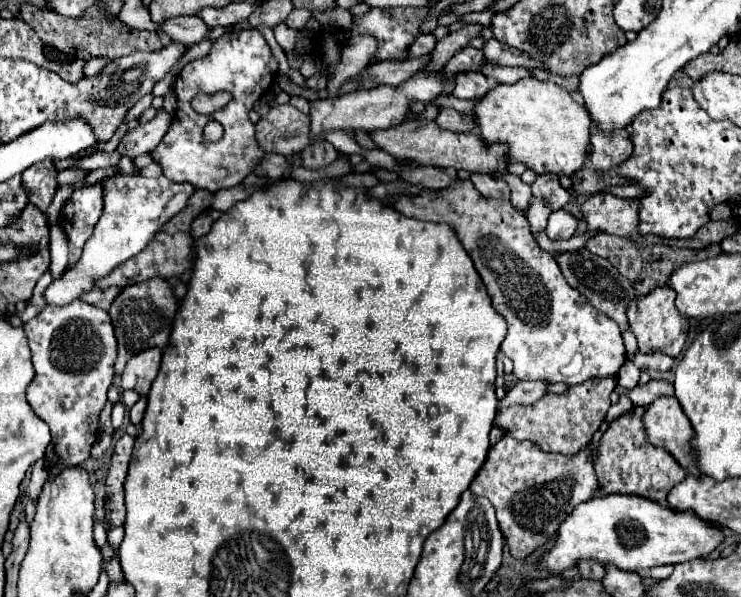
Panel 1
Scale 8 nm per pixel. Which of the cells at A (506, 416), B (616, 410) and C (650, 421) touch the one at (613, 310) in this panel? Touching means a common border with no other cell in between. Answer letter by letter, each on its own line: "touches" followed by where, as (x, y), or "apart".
A: apart
B: apart
C: apart

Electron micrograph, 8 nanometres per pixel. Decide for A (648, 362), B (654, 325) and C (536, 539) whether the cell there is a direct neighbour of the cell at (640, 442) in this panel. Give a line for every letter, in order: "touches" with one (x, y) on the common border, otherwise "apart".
A: apart
B: apart
C: touches (596, 477)

